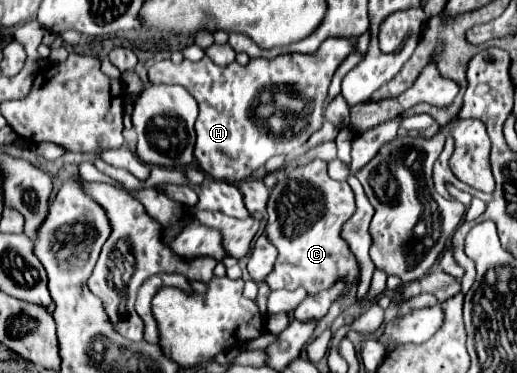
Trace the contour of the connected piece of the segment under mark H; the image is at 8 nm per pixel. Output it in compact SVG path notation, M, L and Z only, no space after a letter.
M329 37L321 43L321 47L313 53L287 53L277 59L251 59L247 67L231 63L227 67L217 67L209 57L203 57L197 63L183 61L173 65L171 61L157 61L149 69L151 83L167 83L167 85L181 85L185 87L195 101L199 103L199 117L195 123L195 161L199 163L201 171L205 171L213 179L239 183L247 179L255 169L263 167L269 157L273 155L289 155L291 151L303 147L313 131L317 131L323 123L323 101L327 95L327 87L335 69L355 53L355 37Z

